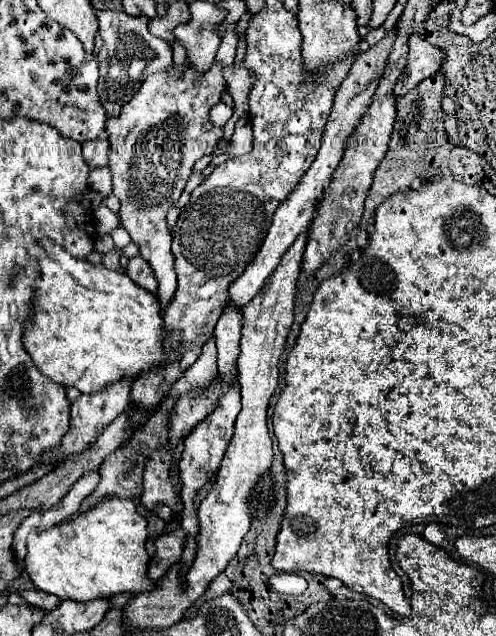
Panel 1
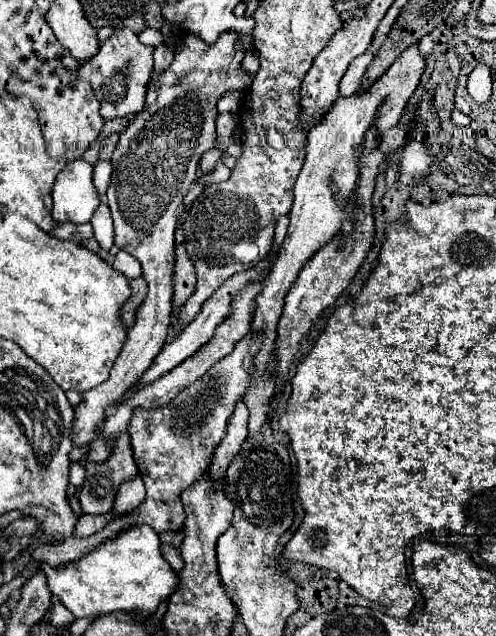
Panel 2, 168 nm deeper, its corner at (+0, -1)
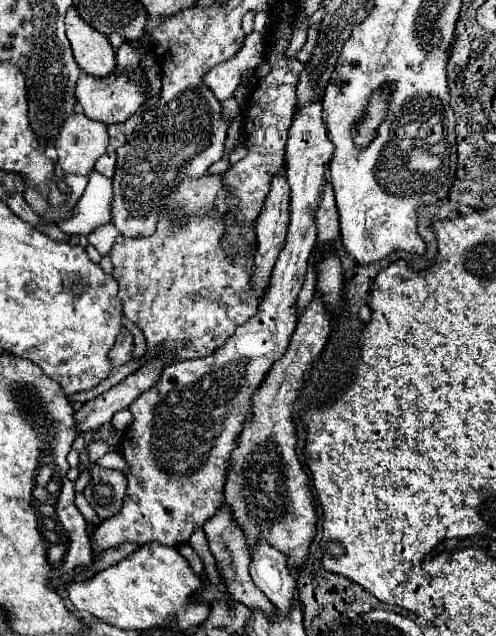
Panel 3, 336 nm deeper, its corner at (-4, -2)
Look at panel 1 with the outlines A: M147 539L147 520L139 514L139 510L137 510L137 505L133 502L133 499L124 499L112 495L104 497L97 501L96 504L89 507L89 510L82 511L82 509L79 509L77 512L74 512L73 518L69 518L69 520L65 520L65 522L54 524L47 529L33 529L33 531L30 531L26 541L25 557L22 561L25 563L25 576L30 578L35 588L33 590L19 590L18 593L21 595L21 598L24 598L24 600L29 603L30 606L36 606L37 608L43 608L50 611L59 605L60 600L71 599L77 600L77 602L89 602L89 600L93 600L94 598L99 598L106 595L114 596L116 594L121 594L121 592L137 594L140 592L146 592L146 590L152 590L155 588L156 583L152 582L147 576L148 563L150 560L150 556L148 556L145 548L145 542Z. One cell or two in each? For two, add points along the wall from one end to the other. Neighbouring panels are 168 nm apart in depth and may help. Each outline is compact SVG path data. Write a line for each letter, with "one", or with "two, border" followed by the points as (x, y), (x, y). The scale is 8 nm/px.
A: two, border (35, 587), (48, 593), (53, 593), (60, 599)

